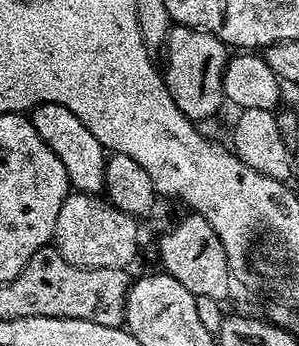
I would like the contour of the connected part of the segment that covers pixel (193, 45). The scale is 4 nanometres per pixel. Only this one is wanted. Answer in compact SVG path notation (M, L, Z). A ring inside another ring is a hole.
M174 24L171 25L170 35L166 37L165 54L164 81L176 108L180 108L186 118L210 118L224 106L222 77L228 57L225 42L221 42L215 34L209 34L206 30L194 30L191 26Z

